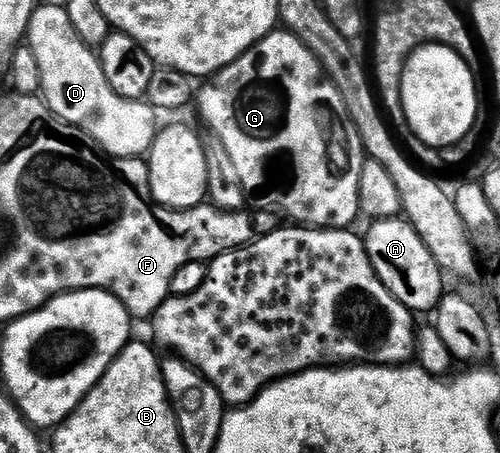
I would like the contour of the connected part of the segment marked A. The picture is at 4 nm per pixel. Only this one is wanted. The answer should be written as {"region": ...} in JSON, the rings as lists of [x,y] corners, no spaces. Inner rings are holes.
{"region":[[[403,217],[377,219],[370,226],[365,242],[369,261],[381,285],[385,285],[385,289],[389,289],[389,293],[393,293],[393,297],[397,297],[397,301],[401,301],[401,305],[408,307],[412,313],[434,312],[445,294],[445,272],[437,265],[433,253],[429,253],[425,241],[421,241],[413,225]]]}

